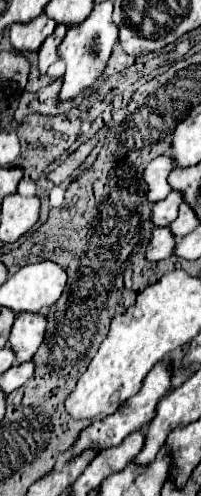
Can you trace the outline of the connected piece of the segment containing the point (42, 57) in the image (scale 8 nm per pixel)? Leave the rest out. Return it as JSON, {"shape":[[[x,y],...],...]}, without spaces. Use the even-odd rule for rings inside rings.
{"shape":[[[57,24],[55,32],[39,48],[39,70],[41,70],[41,74],[45,74],[47,68],[57,60],[57,46],[61,44],[61,38],[65,38],[65,30],[67,30],[65,24]]]}

